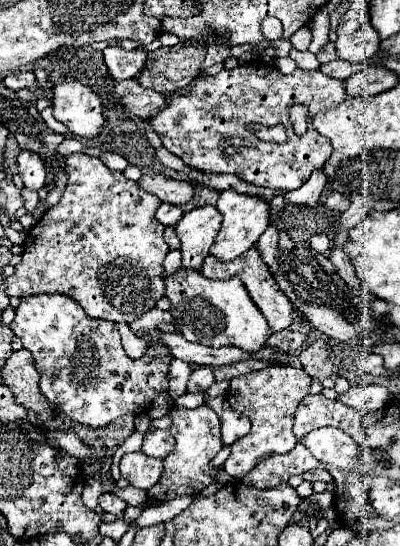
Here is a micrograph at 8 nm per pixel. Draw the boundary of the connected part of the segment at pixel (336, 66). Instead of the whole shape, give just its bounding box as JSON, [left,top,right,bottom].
[319,60,365,80]

